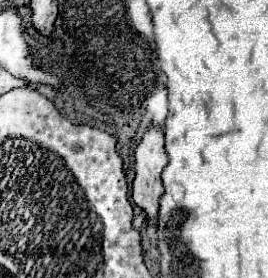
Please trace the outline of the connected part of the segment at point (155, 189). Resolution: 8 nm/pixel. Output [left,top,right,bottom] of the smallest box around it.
[133,128,167,226]

